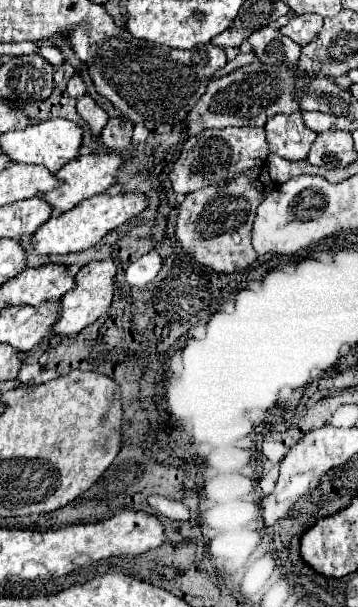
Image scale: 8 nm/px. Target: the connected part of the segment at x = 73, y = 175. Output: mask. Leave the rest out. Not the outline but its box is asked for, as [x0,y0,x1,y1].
[43,153,123,215]

